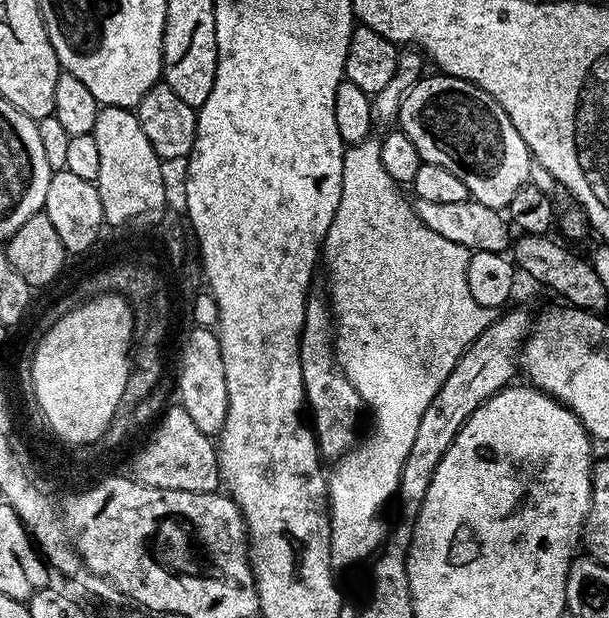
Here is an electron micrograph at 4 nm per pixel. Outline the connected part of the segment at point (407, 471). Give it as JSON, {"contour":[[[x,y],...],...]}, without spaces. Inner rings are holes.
{"contour":[[[510,309],[506,314],[495,316],[491,325],[460,355],[456,367],[452,367],[452,375],[444,379],[440,391],[424,415],[420,415],[420,427],[416,430],[416,440],[412,443],[412,451],[402,468],[400,483],[396,494],[397,504],[402,504],[402,513],[407,519],[417,517],[420,507],[424,503],[424,495],[428,495],[428,483],[432,483],[432,475],[444,459],[444,451],[452,447],[460,427],[468,423],[472,411],[480,407],[492,395],[506,388],[515,380],[514,372],[519,372],[522,346],[532,328],[532,317],[522,309]]]}

